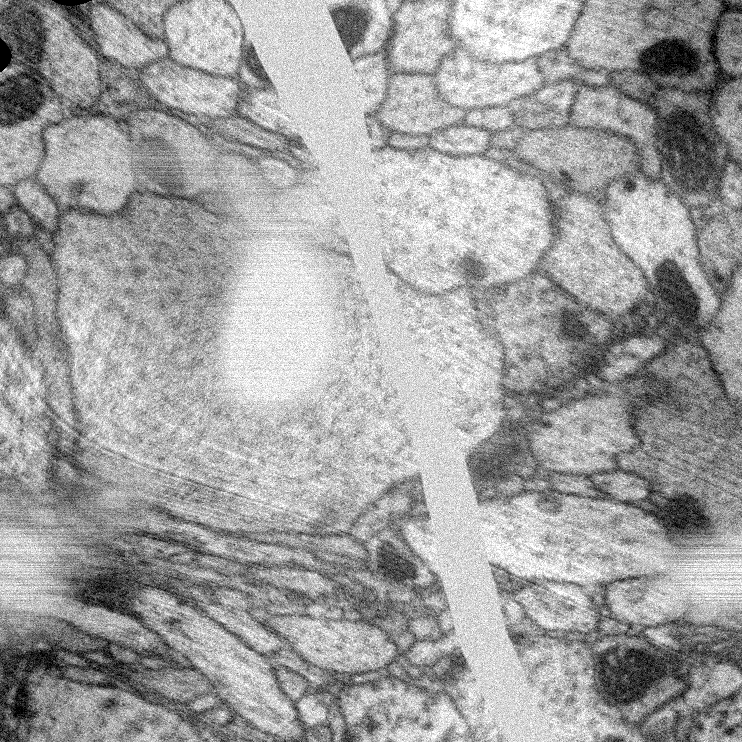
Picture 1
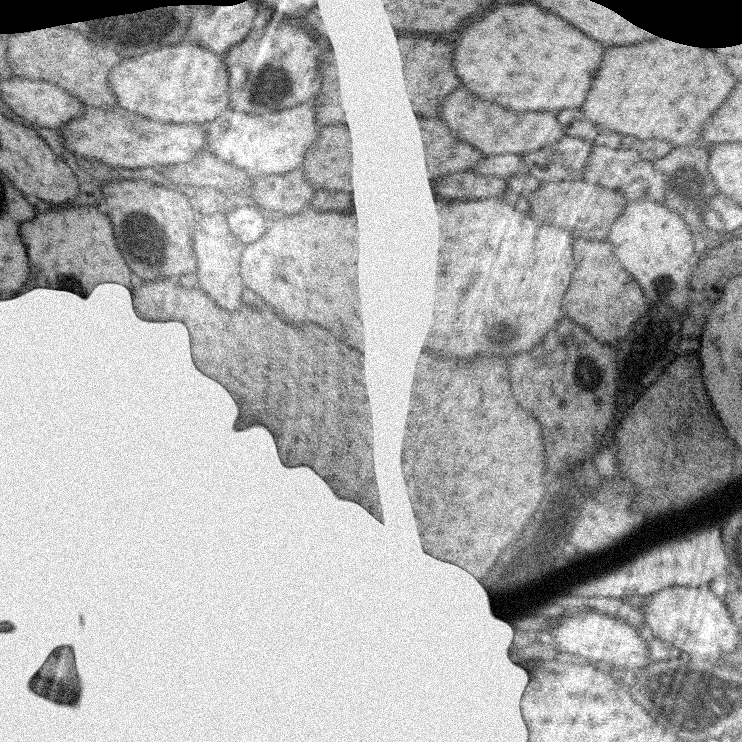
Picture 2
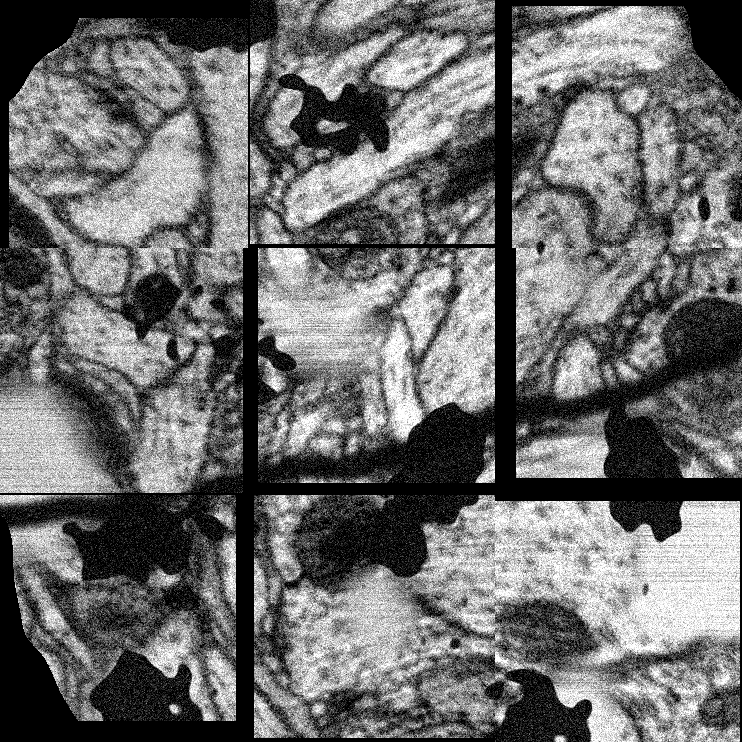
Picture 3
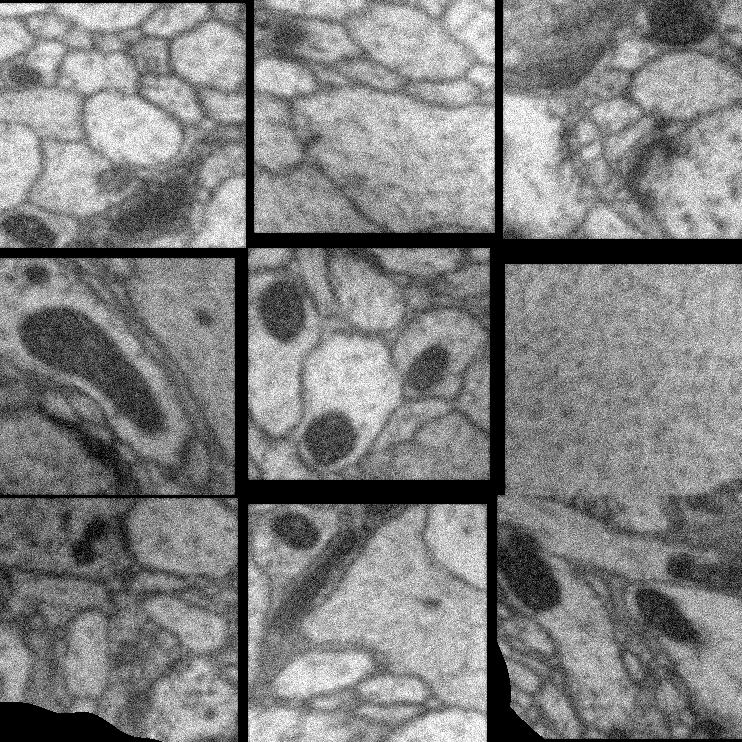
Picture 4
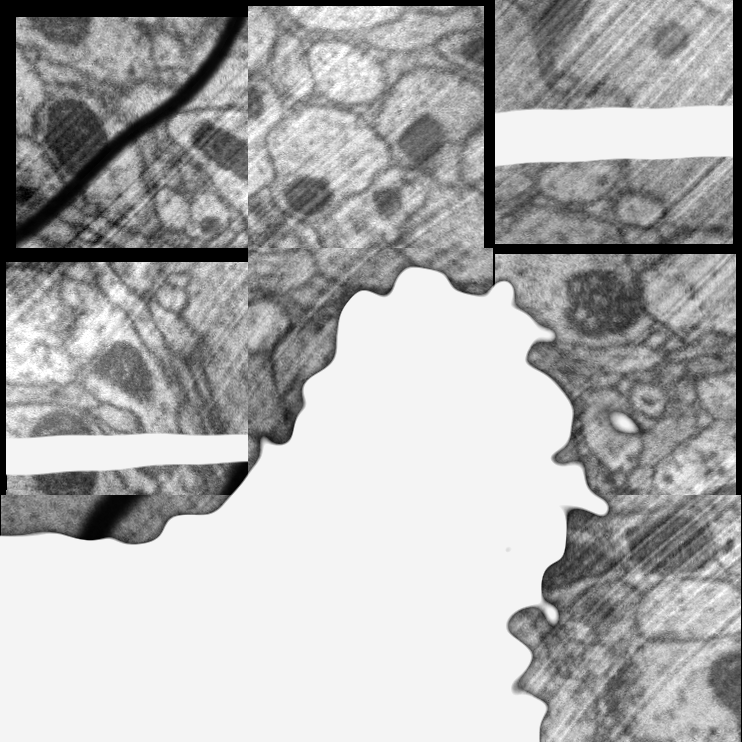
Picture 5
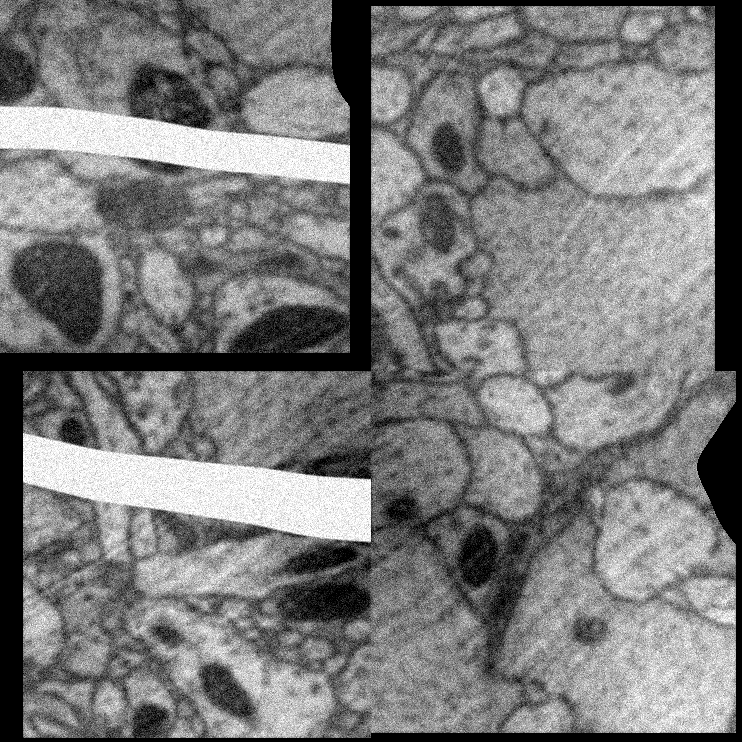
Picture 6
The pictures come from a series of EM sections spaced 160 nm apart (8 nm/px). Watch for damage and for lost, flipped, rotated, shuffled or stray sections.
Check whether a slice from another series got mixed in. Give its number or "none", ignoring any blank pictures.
3

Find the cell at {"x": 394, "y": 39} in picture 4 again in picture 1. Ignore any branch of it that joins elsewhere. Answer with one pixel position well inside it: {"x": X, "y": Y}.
{"x": 412, "y": 105}

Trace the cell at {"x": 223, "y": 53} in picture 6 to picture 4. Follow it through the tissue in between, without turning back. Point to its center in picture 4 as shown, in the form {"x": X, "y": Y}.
{"x": 398, "y": 690}

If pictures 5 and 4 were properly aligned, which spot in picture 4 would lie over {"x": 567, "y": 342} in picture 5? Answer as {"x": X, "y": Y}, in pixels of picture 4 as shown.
{"x": 71, "y": 586}

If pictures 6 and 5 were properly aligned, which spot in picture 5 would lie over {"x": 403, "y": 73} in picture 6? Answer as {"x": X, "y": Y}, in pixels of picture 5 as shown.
{"x": 384, "y": 71}

